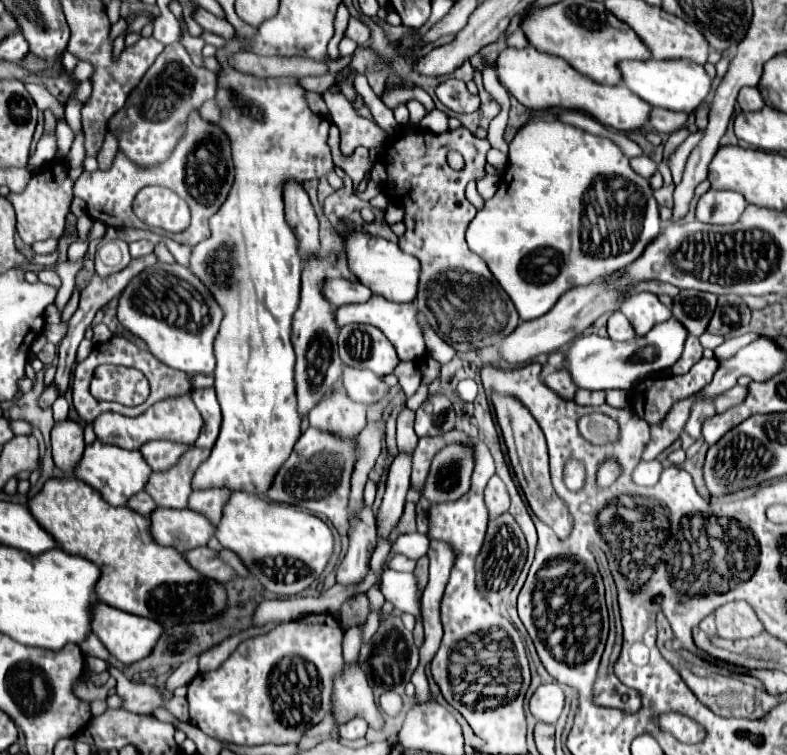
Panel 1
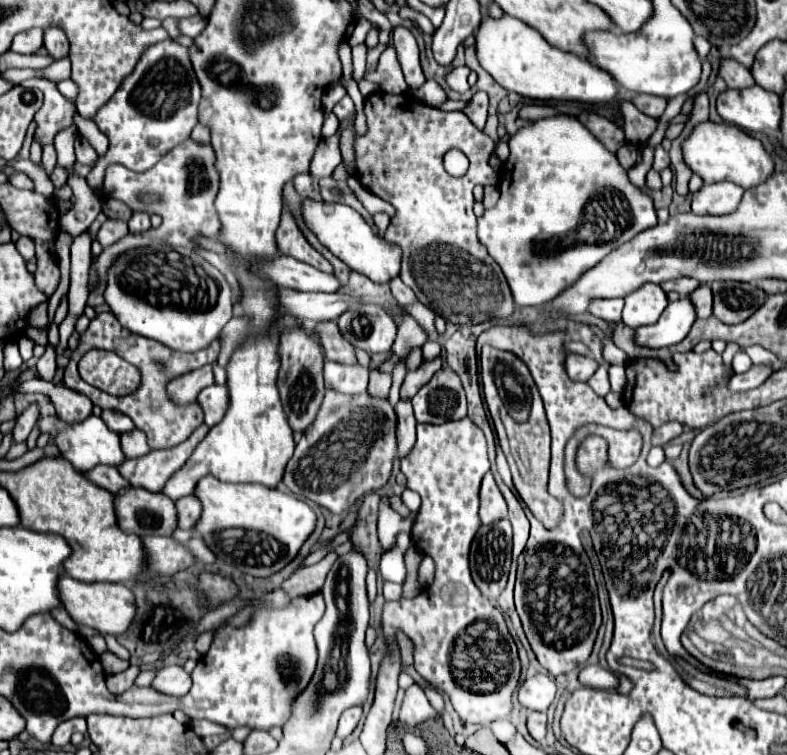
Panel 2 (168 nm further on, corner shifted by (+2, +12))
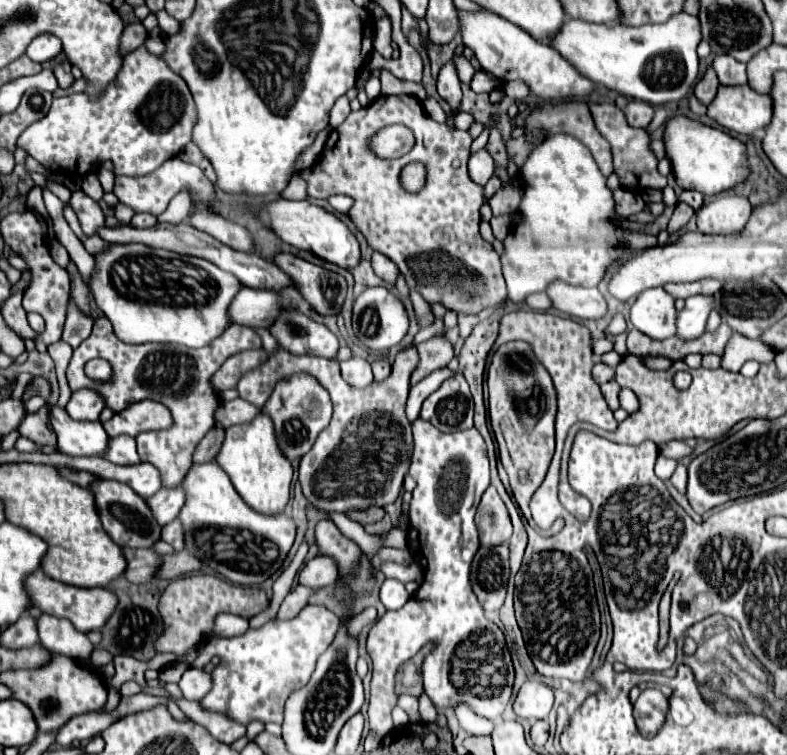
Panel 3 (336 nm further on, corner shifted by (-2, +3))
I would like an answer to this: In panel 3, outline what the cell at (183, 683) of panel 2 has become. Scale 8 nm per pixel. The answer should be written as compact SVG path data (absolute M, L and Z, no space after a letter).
M188 668L182 676L182 680L178 682L178 686L182 688L186 700L202 700L202 696L206 696L206 692L210 692L210 688L212 688L210 672L204 672L198 668Z

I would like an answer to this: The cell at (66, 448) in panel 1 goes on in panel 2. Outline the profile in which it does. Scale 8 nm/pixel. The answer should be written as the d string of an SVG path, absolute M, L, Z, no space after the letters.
M32 379L20 385L20 393L26 393L26 389L32 389L34 393L44 393L50 397L58 419L66 421L68 425L74 425L78 421L84 421L86 417L92 415L92 401L82 395L76 393L68 387L56 385L56 383L48 383L42 379Z

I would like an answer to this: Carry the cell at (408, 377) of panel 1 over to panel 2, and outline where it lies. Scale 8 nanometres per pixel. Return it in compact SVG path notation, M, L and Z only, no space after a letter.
M408 315L408 319L398 327L398 337L394 341L394 347L392 347L392 353L398 357L398 359L408 359L408 355L416 349L416 347L422 347L426 343L426 333L422 331L422 327L414 321L414 317Z

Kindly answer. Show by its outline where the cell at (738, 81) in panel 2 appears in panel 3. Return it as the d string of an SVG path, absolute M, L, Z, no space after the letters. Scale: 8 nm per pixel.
M716 56L712 62L720 84L724 86L738 86L746 84L746 64L734 60L732 56Z

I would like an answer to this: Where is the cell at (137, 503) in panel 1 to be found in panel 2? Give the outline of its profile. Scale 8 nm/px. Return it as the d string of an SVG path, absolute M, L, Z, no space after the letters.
M94 467L92 471L88 471L86 473L86 477L92 481L92 483L96 483L98 487L104 487L106 491L110 491L110 493L118 493L118 491L122 491L122 489L128 489L128 487L132 487L114 467Z

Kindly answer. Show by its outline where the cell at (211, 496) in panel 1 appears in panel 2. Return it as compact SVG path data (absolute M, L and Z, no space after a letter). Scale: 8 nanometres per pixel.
M186 495L186 497L178 499L176 509L178 509L178 527L180 529L192 529L202 515L202 503L198 501L196 495Z

